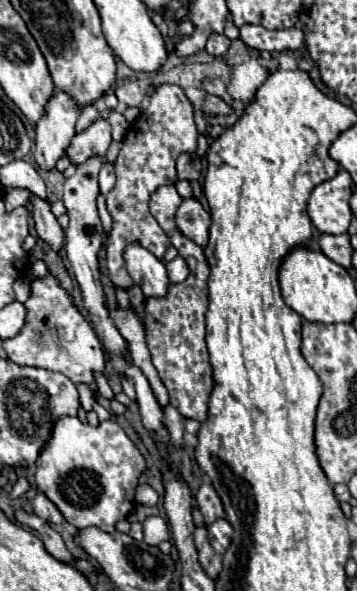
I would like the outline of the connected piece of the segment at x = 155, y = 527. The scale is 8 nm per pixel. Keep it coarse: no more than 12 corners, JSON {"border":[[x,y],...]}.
{"border":[[161,516],[143,522],[145,542],[157,546],[169,540],[167,522]]}

